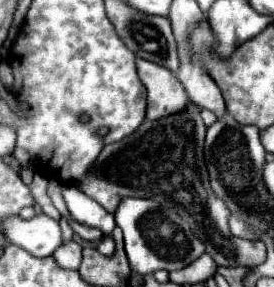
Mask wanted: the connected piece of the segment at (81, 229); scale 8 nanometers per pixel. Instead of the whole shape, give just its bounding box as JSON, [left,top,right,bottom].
[69,219,101,241]

